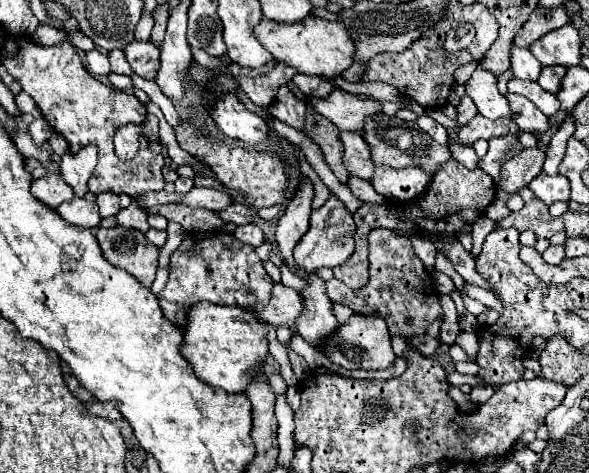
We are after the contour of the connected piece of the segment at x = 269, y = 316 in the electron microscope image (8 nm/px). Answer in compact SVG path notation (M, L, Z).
M275 283L273 297L271 297L269 305L259 307L257 315L263 321L271 323L273 327L283 325L283 327L291 329L291 335L295 335L297 333L295 321L301 315L301 311L303 311L303 297L297 291L281 285L281 283Z

